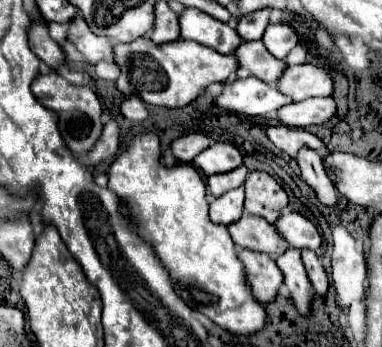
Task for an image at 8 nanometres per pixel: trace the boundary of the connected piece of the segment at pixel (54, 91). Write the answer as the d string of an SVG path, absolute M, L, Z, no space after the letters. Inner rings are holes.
M55 71L47 75L39 75L33 81L31 91L41 101L41 105L45 105L47 109L53 109L59 115L59 129L67 147L73 151L75 157L79 157L79 161L85 159L85 153L89 153L89 149L93 149L93 145L97 143L97 137L101 137L101 127L103 127L101 125L103 109L97 95L89 87L71 85Z

